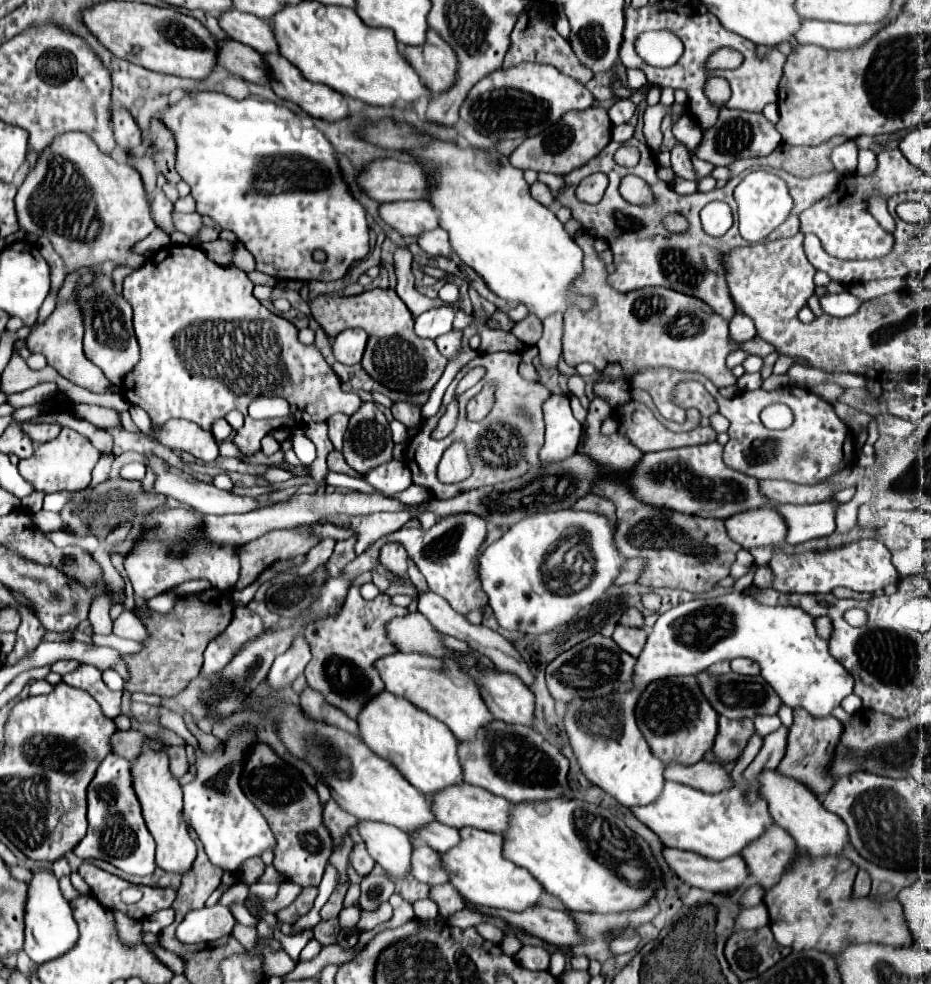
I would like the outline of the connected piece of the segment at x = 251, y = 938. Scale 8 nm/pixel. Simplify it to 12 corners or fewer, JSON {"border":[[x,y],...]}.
{"border":[[235,924],[231,936],[253,950],[263,942],[255,928]]}

